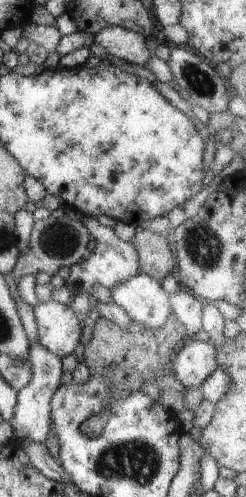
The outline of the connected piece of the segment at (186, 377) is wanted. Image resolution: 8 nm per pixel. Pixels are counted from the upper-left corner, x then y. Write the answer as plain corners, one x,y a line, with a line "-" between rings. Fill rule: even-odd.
190,340
173,360
173,376
185,387
198,388
218,367
217,348
210,340

